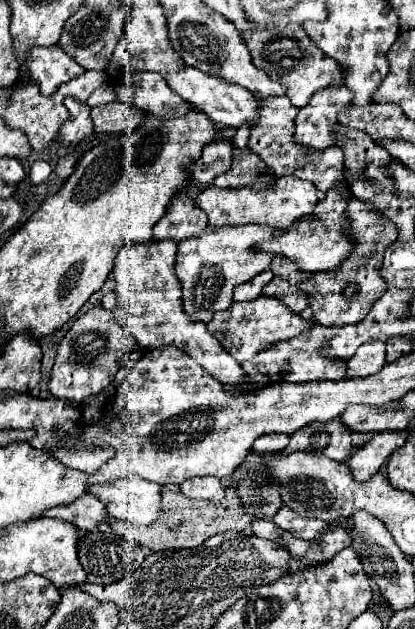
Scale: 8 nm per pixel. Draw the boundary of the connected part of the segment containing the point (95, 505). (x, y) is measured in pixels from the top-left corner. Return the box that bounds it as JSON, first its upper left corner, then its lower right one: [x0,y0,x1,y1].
[45,493,109,533]

